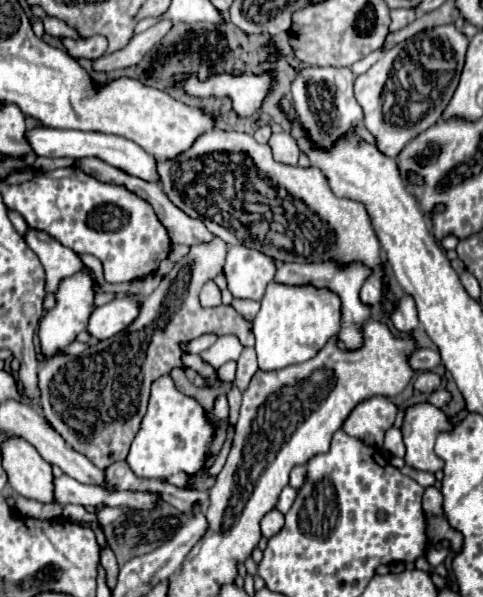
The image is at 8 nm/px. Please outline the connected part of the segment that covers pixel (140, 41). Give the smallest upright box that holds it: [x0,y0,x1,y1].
[92,20,172,72]

